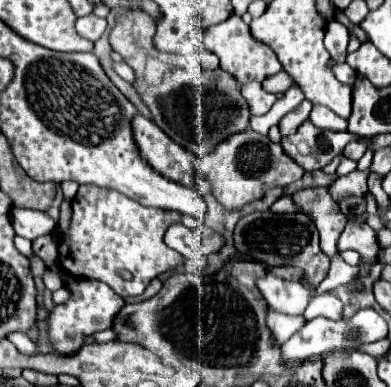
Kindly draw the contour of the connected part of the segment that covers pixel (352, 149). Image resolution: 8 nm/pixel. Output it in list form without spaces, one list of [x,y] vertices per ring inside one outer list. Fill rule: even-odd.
[[[350,141],[348,145],[346,145],[346,149],[344,149],[344,157],[348,157],[348,159],[354,159],[354,161],[358,161],[362,155],[364,155],[364,151],[366,151],[366,145],[362,143],[362,141]]]

